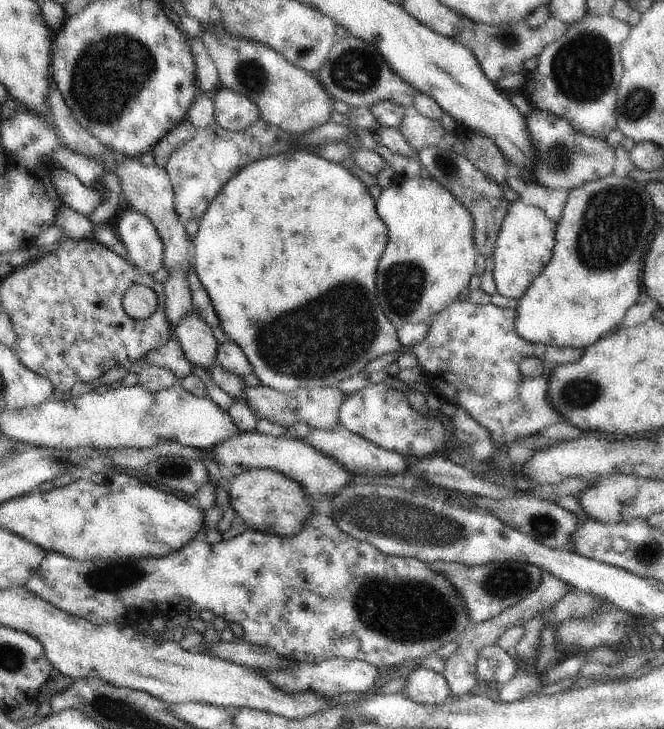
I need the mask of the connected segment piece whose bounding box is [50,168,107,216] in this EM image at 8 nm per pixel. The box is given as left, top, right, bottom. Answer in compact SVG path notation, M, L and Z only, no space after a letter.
M54 168L50 174L56 193L69 201L76 213L89 216L107 198L106 194L100 192L99 183L83 186L72 172L65 169Z

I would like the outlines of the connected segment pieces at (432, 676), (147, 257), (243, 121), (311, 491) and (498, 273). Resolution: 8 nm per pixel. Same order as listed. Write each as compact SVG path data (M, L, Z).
M417 669L407 676L401 694L417 704L442 705L451 695L451 687L443 674Z
M126 210L117 221L116 232L126 248L126 260L137 270L154 277L163 268L164 244L155 225L144 214Z
M218 86L212 96L215 121L227 131L245 131L259 119L256 103L239 92Z
M238 433L227 441L214 446L211 451L214 460L220 466L228 468L234 477L248 472L250 469L274 469L280 471L287 478L298 482L303 487L306 495L333 496L346 485L354 476L346 473L343 466L336 459L324 456L314 447L302 441L285 437L273 437L259 433Z
M517 200L510 205L498 233L489 266L496 292L506 298L520 300L532 281L546 268L553 255L557 224L550 221L537 206Z

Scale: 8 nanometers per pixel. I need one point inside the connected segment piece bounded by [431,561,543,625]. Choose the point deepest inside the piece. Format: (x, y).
(486, 591)

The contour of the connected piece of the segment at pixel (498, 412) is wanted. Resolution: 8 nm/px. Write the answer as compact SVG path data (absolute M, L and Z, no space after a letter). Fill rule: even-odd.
M468 298L458 299L431 318L431 329L419 344L408 348L403 347L404 351L416 354L417 362L423 367L427 376L428 385L434 389L441 401L452 402L464 408L478 424L490 430L494 443L500 447L512 445L516 440L542 432L552 424L567 421L567 418L557 411L549 399L550 374L557 366L578 362L585 351L570 347L547 347L520 338L515 329L516 315L517 312L514 309L499 308L490 302L487 305L478 306L470 302ZM528 356L542 360L545 372L543 375L537 378L522 378L518 366Z

